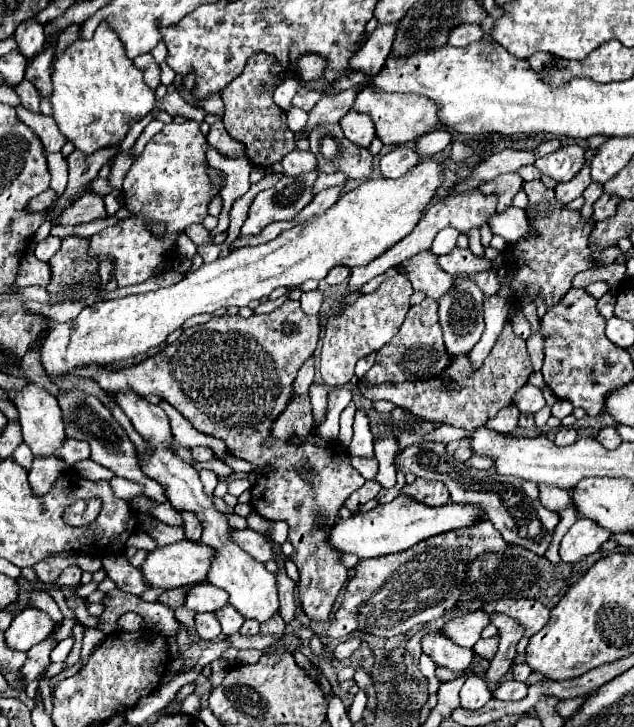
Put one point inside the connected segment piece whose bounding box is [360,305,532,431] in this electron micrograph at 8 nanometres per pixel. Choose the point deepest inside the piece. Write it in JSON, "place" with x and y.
{"place":[461,396]}

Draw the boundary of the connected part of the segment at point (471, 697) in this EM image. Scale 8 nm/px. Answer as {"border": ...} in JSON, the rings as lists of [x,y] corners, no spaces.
{"border":[[[476,675],[476,677],[466,679],[466,683],[464,683],[462,691],[460,691],[460,699],[462,699],[462,707],[480,709],[480,707],[486,705],[486,701],[492,699],[492,695],[490,695],[490,689],[484,683],[484,679],[480,679]]]}

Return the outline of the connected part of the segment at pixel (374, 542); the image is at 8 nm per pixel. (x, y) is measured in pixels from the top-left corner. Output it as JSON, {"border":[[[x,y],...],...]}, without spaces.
{"border":[[[400,493],[394,501],[386,505],[378,505],[368,513],[354,513],[348,519],[338,519],[334,527],[328,531],[328,543],[332,545],[332,549],[340,553],[354,553],[360,559],[382,557],[382,555],[406,551],[408,547],[432,535],[466,527],[468,523],[474,523],[480,517],[484,517],[482,511],[472,505],[448,503],[442,507],[424,507],[422,503],[416,503],[414,499],[408,499],[406,495]]]}

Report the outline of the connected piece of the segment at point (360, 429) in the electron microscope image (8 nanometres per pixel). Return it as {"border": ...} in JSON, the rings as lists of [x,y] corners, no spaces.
{"border":[[[356,411],[354,417],[354,437],[348,447],[350,455],[362,455],[362,457],[374,457],[374,437],[370,431],[370,419],[362,413]]]}

